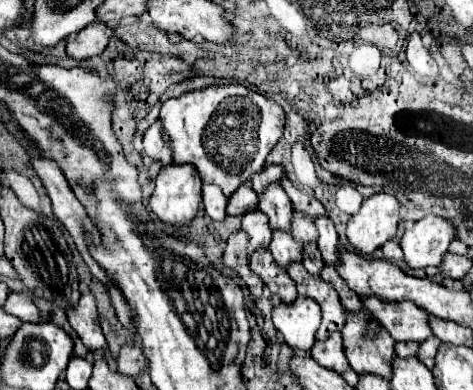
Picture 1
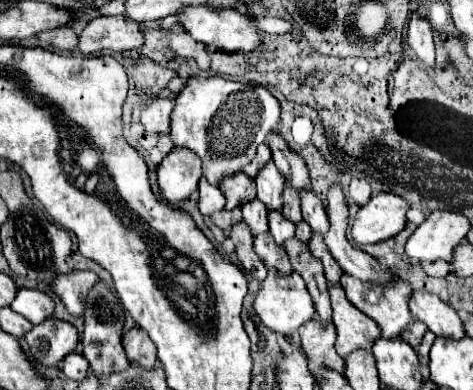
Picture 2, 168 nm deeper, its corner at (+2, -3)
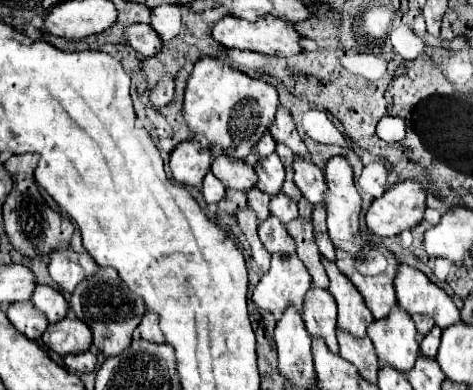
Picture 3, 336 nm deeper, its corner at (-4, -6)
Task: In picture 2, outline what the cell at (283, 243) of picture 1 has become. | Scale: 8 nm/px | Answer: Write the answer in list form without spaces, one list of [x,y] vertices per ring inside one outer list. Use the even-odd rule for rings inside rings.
[[[268,212],[268,224],[270,224],[270,232],[272,232],[272,236],[274,236],[274,240],[276,240],[276,244],[284,244],[288,238],[292,238],[294,236],[294,224],[288,220],[288,218],[284,218],[284,214],[282,212]]]

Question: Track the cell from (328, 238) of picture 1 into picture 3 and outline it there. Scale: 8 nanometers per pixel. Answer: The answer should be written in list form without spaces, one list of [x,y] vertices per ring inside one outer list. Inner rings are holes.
[[[298,157],[294,159],[294,183],[312,207],[324,205],[324,193],[328,191],[328,185],[324,173],[312,161],[304,161]]]

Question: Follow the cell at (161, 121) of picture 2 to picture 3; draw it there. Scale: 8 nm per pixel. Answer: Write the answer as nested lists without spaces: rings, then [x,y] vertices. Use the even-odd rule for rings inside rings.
[[[162,77],[158,81],[158,85],[154,87],[154,91],[150,93],[150,101],[156,109],[166,107],[174,97],[174,79],[172,77]]]

